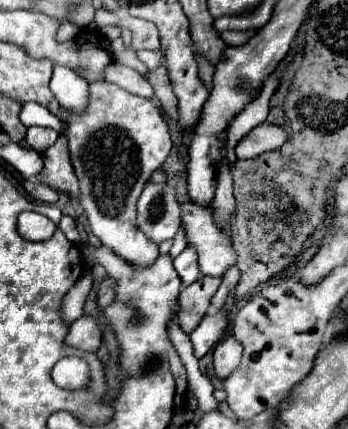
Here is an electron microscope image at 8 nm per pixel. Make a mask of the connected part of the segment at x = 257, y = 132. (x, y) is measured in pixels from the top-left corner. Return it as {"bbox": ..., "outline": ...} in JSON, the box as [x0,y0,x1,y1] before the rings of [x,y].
{"bbox":[237,124,289,158],"outline":[[[259,124],[237,144],[237,158],[255,158],[263,152],[277,150],[289,140],[289,130],[275,124]]]}

